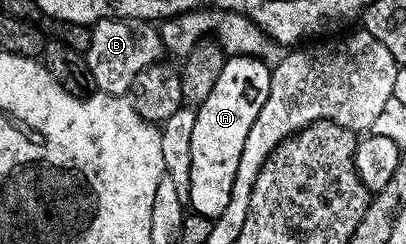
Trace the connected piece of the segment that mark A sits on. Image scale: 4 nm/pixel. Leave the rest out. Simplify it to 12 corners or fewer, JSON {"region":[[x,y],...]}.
{"region":[[228,57],[195,110],[189,206],[225,212],[272,67]]}

